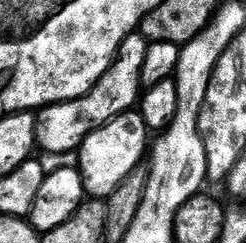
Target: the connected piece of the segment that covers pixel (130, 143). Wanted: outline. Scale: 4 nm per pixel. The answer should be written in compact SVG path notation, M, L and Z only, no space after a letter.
M124 110L92 134L88 134L88 138L76 153L76 167L81 172L84 186L91 197L105 198L112 195L120 186L120 182L128 178L128 174L139 171L141 164L138 163L141 162L142 155L145 157L148 152L146 135L146 119L138 110Z

